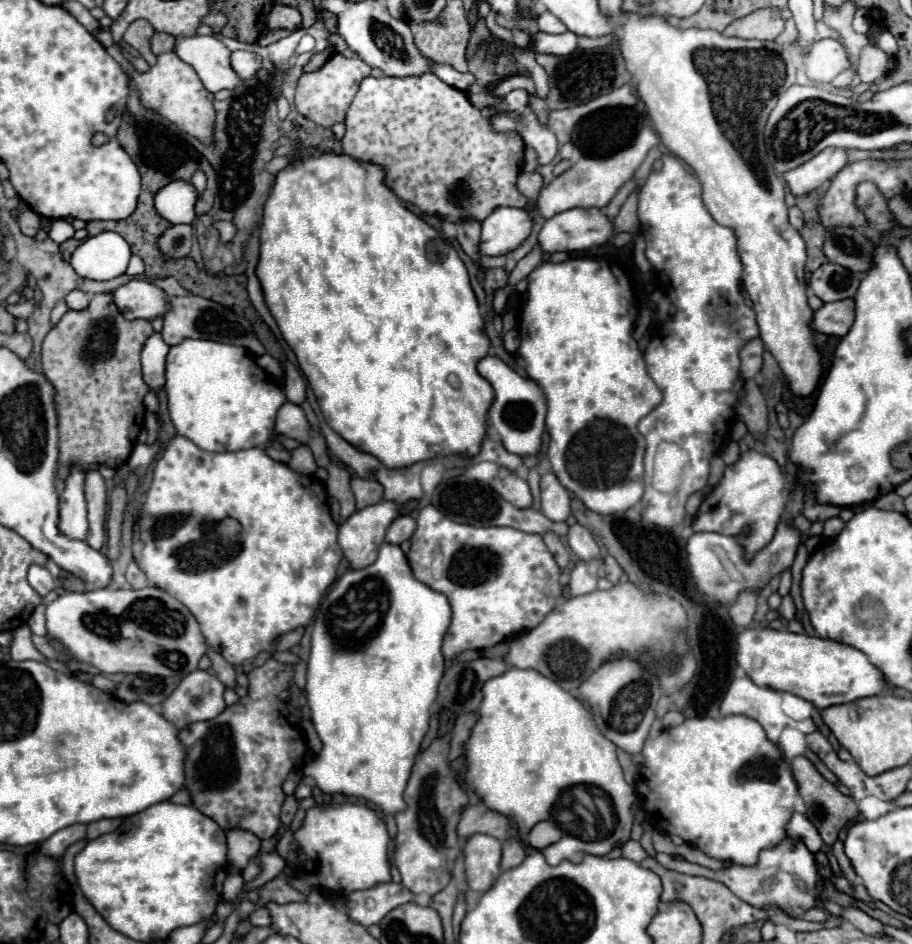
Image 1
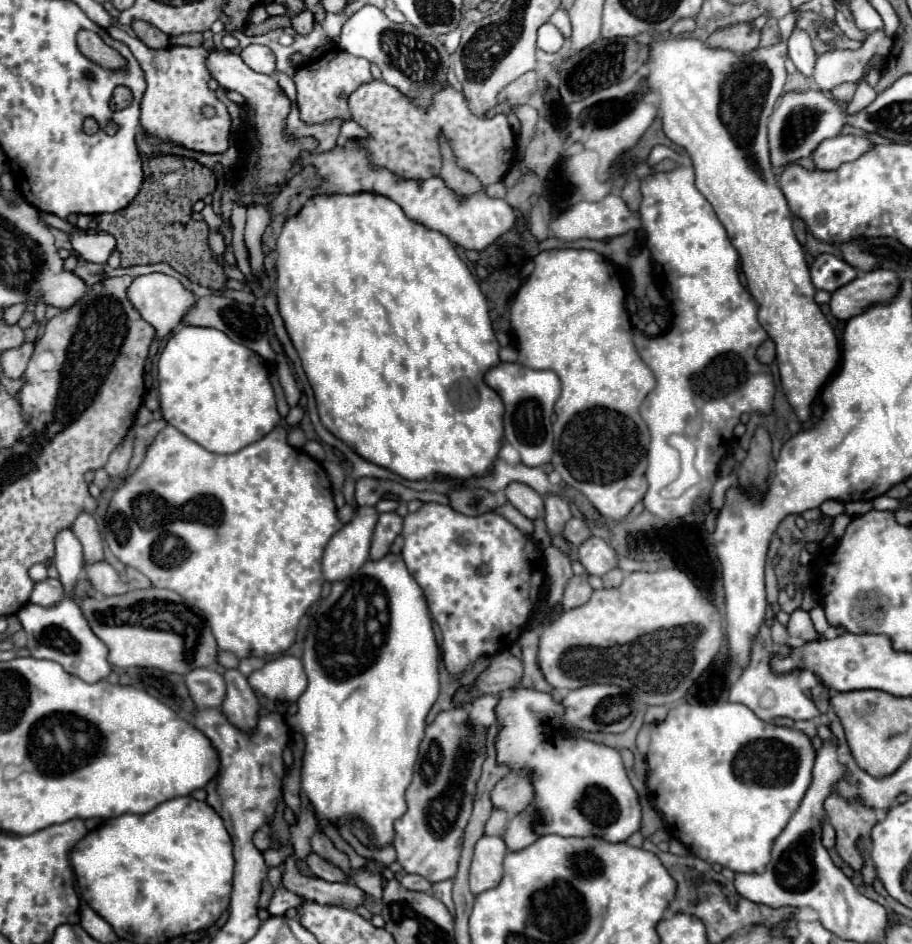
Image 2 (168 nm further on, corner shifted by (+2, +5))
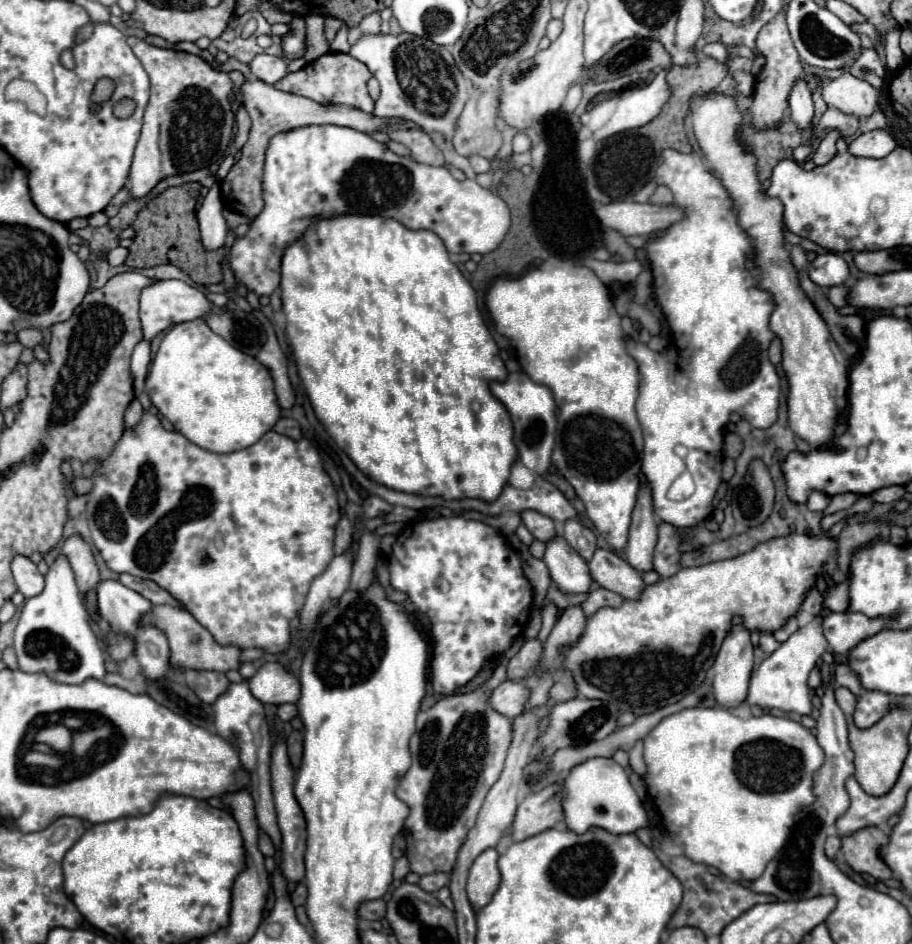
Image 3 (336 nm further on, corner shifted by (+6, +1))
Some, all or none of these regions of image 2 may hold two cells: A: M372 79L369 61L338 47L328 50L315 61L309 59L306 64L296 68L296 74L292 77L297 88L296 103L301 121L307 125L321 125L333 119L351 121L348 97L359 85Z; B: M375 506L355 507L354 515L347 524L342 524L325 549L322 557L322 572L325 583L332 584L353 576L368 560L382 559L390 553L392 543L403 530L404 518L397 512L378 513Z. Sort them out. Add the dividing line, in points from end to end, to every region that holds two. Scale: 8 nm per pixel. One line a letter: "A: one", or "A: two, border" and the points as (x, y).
A: one
B: two, border (380, 513), (371, 535), (368, 559)

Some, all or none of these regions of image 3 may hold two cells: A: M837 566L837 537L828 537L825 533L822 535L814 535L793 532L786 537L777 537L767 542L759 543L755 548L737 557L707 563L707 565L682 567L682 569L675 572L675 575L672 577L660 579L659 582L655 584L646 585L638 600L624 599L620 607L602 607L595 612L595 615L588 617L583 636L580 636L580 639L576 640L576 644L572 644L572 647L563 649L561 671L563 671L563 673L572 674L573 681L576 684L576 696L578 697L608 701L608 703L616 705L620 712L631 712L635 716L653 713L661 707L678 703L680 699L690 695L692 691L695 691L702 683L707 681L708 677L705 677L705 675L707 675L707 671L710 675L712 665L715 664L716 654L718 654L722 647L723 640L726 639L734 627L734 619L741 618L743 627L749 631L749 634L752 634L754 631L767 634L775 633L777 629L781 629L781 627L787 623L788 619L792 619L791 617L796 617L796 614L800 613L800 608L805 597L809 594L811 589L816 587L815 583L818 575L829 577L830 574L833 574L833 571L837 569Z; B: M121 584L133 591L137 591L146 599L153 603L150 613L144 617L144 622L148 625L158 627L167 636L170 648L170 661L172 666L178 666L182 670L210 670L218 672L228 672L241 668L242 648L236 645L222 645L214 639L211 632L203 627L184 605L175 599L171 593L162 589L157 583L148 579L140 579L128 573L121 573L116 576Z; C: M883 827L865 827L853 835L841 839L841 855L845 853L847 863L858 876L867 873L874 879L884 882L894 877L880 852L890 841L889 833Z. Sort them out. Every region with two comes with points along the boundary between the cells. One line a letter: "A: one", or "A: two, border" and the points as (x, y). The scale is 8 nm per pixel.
A: one
B: two, border (154, 606), (159, 603), (169, 603), (172, 606), (183, 608)
C: one

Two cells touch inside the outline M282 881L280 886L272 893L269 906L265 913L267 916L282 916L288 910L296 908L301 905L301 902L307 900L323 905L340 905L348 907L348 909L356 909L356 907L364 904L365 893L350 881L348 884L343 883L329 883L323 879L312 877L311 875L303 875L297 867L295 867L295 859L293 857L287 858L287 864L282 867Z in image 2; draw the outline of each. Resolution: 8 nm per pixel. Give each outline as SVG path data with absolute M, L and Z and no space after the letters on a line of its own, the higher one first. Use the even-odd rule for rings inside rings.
M287 858L287 864L282 867L280 887L295 893L303 900L323 905L340 905L348 909L364 904L365 893L350 881L348 884L329 883L323 879L303 875L295 867L295 859Z
M280 886L274 892L265 911L267 916L282 916L288 910L301 905L301 902L304 901L295 893L291 893L291 891L287 891L287 889Z

